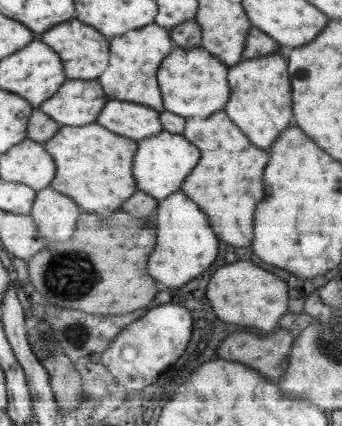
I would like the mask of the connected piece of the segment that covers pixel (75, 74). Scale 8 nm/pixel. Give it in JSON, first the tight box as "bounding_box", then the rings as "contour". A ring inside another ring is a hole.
{"bounding_box":[40,18,111,79],"contour":[[[78,18],[52,28],[50,32],[41,35],[40,38],[62,54],[66,63],[66,75],[69,79],[100,79],[110,68],[111,38]]]}

